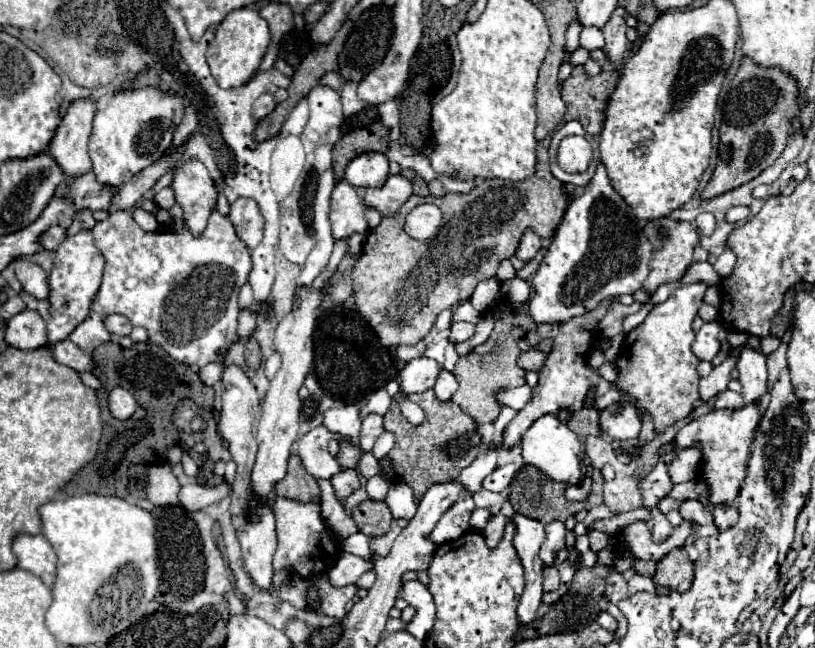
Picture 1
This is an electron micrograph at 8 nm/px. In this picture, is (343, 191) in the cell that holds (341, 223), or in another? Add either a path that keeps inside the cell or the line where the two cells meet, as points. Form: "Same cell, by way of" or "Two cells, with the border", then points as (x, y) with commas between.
Same cell, by way of (342, 207)

